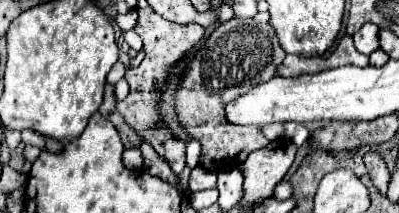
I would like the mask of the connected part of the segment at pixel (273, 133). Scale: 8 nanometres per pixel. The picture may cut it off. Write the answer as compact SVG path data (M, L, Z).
M274 122L262 128L263 135L271 142L282 137L284 127L281 123Z

